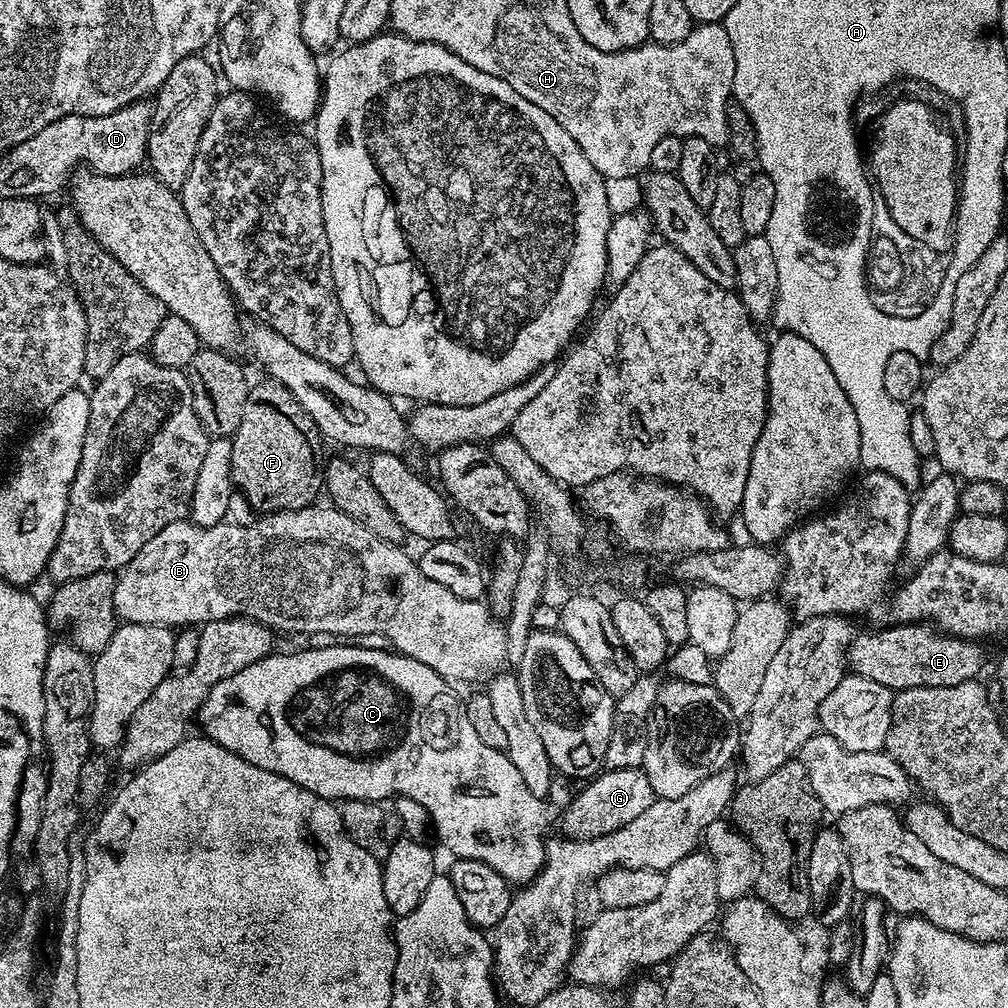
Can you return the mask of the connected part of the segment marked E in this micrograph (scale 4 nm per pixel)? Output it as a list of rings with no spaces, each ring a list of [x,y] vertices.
[[[925,623],[884,626],[872,631],[876,632],[861,631],[850,642],[847,648],[847,671],[878,682],[892,689],[893,693],[918,686],[958,686],[981,675],[979,672],[984,664],[984,652],[977,641],[945,636]]]

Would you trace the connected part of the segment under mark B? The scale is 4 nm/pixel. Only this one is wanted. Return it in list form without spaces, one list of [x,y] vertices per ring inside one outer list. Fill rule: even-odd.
[[[309,506],[306,508],[299,508],[297,512],[274,512],[271,514],[264,514],[259,517],[260,521],[257,524],[230,524],[230,522],[223,522],[220,524],[212,525],[209,528],[200,528],[199,525],[192,522],[191,519],[185,518],[183,520],[175,520],[170,522],[170,526],[166,526],[158,534],[154,534],[154,538],[150,538],[150,542],[146,542],[142,546],[142,550],[138,550],[138,554],[130,563],[125,564],[119,575],[116,576],[116,585],[114,586],[114,610],[117,617],[121,621],[129,624],[163,624],[165,626],[203,626],[214,622],[215,620],[225,620],[231,616],[246,616],[250,620],[257,620],[259,624],[265,624],[268,628],[272,629],[273,633],[281,634],[288,632],[305,632],[306,634],[318,634],[319,631],[325,634],[338,635],[341,638],[356,638],[352,636],[385,636],[389,640],[391,647],[402,656],[409,656],[418,662],[422,662],[426,666],[430,666],[435,672],[442,677],[442,679],[449,682],[457,682],[456,680],[481,680],[487,681],[493,674],[501,671],[505,667],[507,650],[507,634],[505,632],[505,625],[499,619],[492,615],[489,611],[487,603],[483,599],[478,600],[463,600],[458,598],[458,594],[450,594],[450,590],[446,590],[446,586],[438,586],[438,582],[430,582],[430,578],[426,578],[426,574],[422,574],[419,563],[415,559],[412,560],[403,551],[405,550],[401,545],[391,544],[382,538],[378,538],[370,530],[366,530],[366,526],[362,526],[362,522],[354,522],[354,518],[350,518],[350,514],[342,514],[338,509],[325,506]]]

